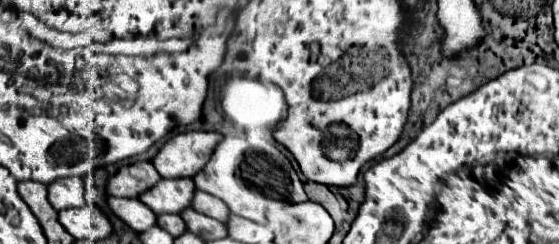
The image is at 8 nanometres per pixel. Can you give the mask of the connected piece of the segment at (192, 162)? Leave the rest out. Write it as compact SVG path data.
M215 131L179 133L159 149L151 163L157 167L157 173L165 179L195 177L205 167L209 155L213 153L213 147L221 139L223 135Z

